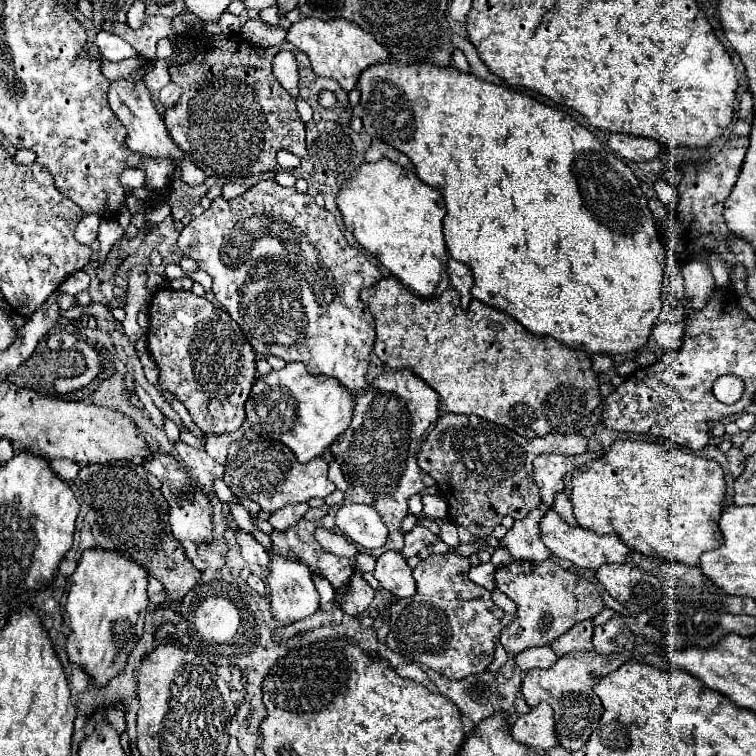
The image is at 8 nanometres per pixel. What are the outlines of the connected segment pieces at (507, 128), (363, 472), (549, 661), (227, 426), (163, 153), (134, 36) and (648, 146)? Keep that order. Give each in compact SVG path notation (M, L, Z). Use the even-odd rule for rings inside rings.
M389 61L383 65L373 65L371 69L361 73L359 91L361 91L361 105L365 109L363 115L365 131L371 137L377 137L387 145L405 153L415 165L417 177L425 185L431 185L433 189L441 191L447 207L447 215L445 215L447 219L443 219L445 243L449 255L471 269L475 279L471 287L471 295L475 299L511 315L531 335L553 337L563 345L571 349L583 349L589 355L593 353L627 355L627 353L635 353L647 343L649 333L661 311L661 281L663 281L663 265L667 253L663 243L659 241L657 225L653 223L653 215L647 207L647 199L633 171L617 155L605 151L591 131L575 123L571 115L547 107L527 95L497 87L483 79L477 79L471 73L461 73L457 69L439 69L427 63L401 67L397 61Z
M385 371L367 389L353 395L355 409L351 425L335 439L331 453L351 485L345 491L345 503L371 505L389 527L389 539L383 547L371 551L357 547L359 553L365 551L379 557L385 551L403 549L403 533L399 531L399 525L407 515L407 501L421 489L435 485L435 481L419 469L417 453L419 445L439 419L439 395L429 389L425 381L413 377L411 371Z
M531 647L515 657L515 663L521 671L529 669L549 669L557 661L557 655L551 647Z
M169 287L153 293L149 305L151 327L147 333L147 343L153 359L157 361L161 373L159 383L165 391L173 393L189 411L193 423L205 435L223 435L233 433L245 421L245 401L249 397L251 385L255 383L255 353L241 333L239 325L227 317L217 315L217 309L205 299L197 297L193 291L173 291Z
M115 81L111 83L111 91L109 91L109 105L113 109L113 113L119 117L119 121L127 127L127 145L131 151L135 153L143 153L147 157L165 157L165 159L171 159L171 161L179 161L179 167L181 167L181 177L183 181L187 181L189 185L201 185L205 181L205 173L201 173L187 157L183 157L181 149L173 143L173 139L169 137L167 129L165 129L165 123L163 123L163 117L159 115L153 99L151 99L151 93L149 89L137 81L137 83L131 83L131 81Z
M159 15L147 17L145 23L143 23L143 27L139 27L137 31L133 31L129 25L111 23L111 21L105 21L101 25L101 29L123 37L131 47L137 49L139 57L149 59L149 61L155 59L155 45L157 45L157 41L163 39L163 37L169 37L169 33L175 33L171 19L159 17Z
M621 133L607 135L607 145L617 155L629 161L649 161L649 159L655 159L663 151L663 147L653 139L641 139L641 137L621 135Z

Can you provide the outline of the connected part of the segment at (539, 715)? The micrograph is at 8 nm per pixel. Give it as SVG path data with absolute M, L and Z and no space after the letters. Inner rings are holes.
M541 703L529 713L519 715L511 727L511 735L517 743L523 743L527 747L535 747L543 751L557 747L559 743L555 737L555 721L553 721L551 705Z

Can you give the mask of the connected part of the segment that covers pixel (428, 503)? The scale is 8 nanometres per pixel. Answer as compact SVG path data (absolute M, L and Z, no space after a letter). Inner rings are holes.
M423 495L421 497L423 501L423 513L427 517L447 517L447 503L439 497L439 495Z

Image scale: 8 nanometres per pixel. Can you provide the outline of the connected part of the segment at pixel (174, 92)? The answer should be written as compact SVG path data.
M169 83L167 87L163 87L163 89L159 91L159 99L161 99L161 103L163 103L165 107L175 105L179 97L181 97L181 89L179 89L175 83Z

